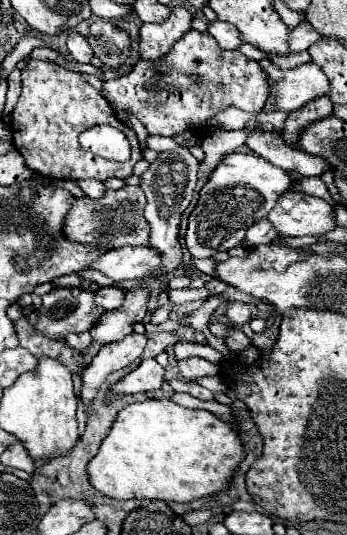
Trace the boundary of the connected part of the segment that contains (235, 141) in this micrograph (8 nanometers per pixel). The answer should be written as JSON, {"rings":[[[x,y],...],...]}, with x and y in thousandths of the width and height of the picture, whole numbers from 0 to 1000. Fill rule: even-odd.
{"rings":[[[718,226],[706,241],[689,241],[689,245],[620,245],[608,252],[597,252],[585,264],[579,264],[579,279],[591,282],[591,301],[579,305],[579,316],[573,316],[573,327],[585,327],[591,335],[608,327],[614,312],[625,312],[631,297],[643,297],[643,290],[654,282],[683,282],[683,275],[695,275],[706,267],[706,252],[718,237],[741,234],[735,226]]]}

